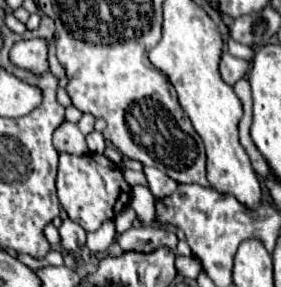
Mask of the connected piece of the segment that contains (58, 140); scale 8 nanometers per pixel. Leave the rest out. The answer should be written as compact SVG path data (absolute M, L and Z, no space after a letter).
M61 123L61 127L57 127L55 135L53 135L53 145L59 153L69 153L69 155L87 155L87 143L85 143L85 135L79 131L79 127L75 123Z

